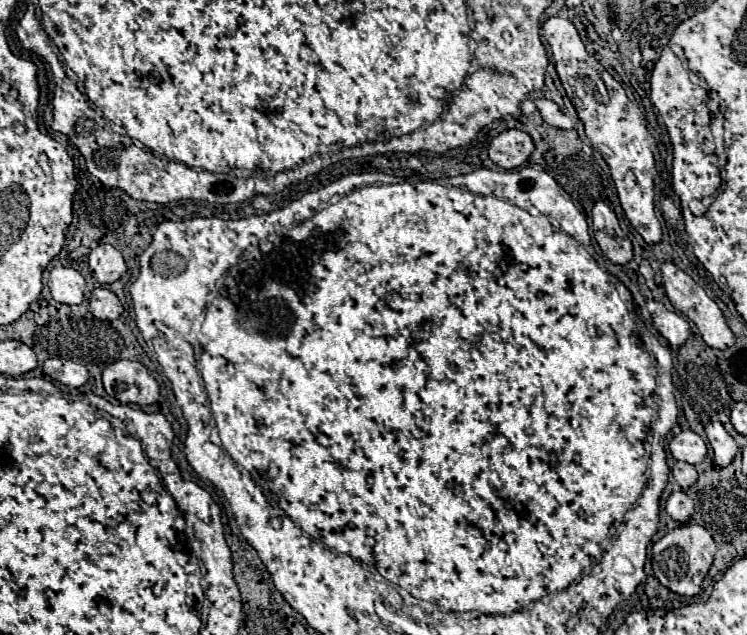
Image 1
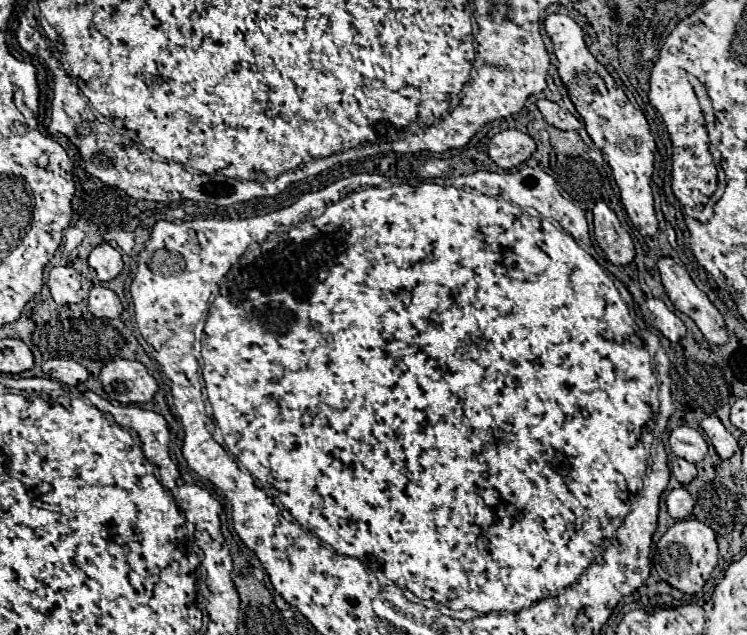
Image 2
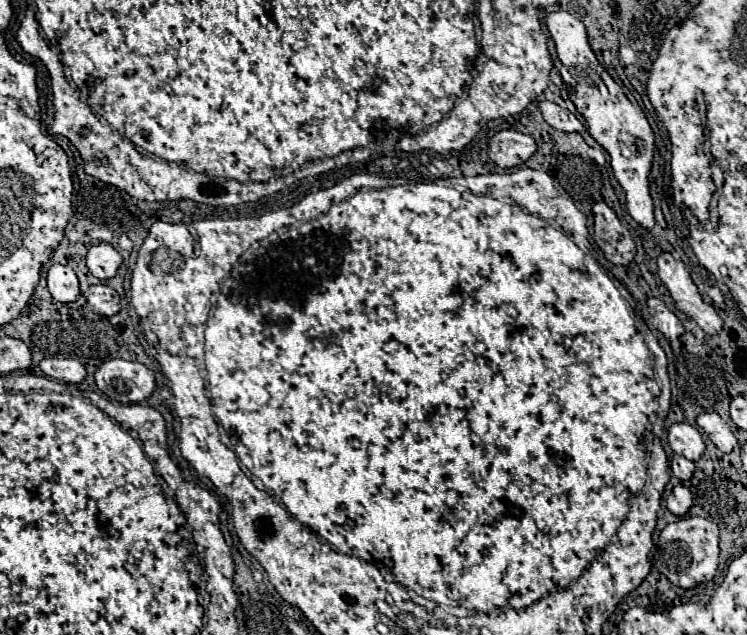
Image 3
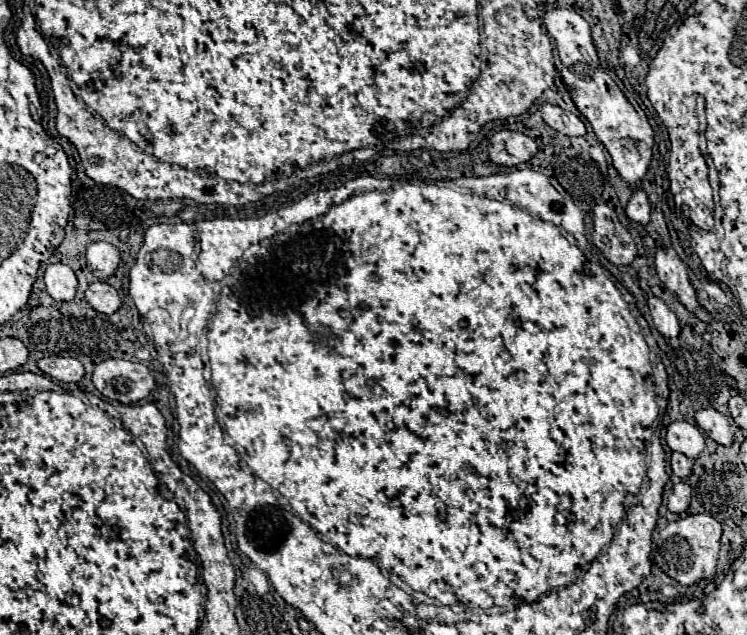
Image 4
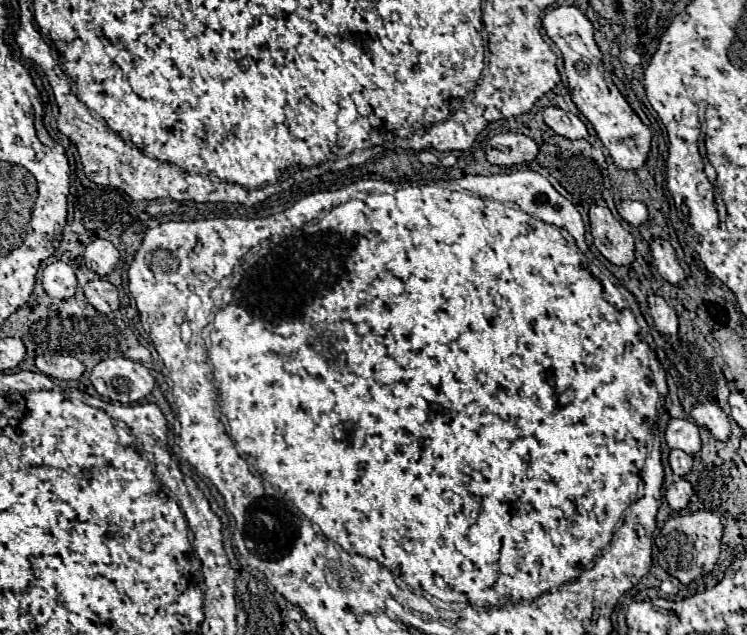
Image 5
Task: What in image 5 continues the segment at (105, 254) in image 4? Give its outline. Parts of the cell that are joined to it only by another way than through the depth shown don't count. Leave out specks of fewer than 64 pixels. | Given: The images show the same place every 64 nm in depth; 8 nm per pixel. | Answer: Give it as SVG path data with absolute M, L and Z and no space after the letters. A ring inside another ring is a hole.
M94 240L84 250L84 262L100 276L108 276L118 264L118 250L108 240Z

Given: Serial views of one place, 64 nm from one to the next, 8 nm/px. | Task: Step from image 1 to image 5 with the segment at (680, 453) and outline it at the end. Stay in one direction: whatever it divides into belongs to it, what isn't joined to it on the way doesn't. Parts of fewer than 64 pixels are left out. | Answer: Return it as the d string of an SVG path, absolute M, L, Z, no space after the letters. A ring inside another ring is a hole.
M672 418L666 426L666 444L670 448L684 450L686 454L696 454L700 450L700 434L698 426L690 420Z

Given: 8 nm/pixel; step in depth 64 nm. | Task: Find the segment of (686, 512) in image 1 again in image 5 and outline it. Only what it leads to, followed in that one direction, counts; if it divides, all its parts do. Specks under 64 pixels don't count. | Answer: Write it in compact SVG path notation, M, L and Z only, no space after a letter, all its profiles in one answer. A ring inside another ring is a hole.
M684 478L678 480L678 482L674 482L674 484L670 484L670 486L666 488L666 500L668 500L670 508L672 508L672 510L678 510L678 512L688 506L692 494L694 494L694 492L692 492L692 486L690 486L690 482L686 482Z

